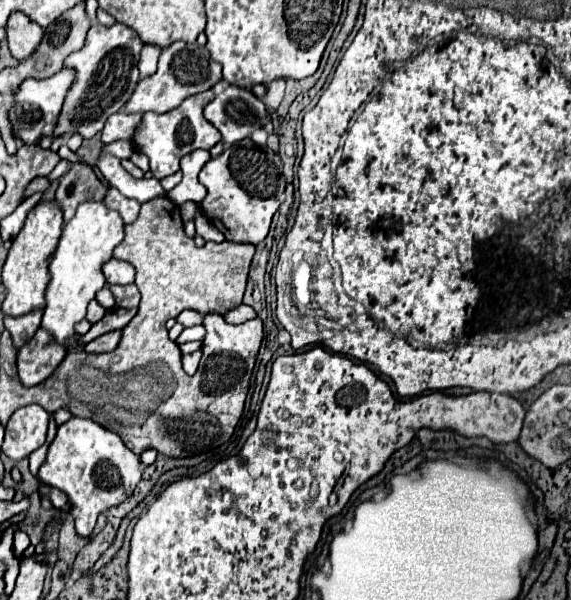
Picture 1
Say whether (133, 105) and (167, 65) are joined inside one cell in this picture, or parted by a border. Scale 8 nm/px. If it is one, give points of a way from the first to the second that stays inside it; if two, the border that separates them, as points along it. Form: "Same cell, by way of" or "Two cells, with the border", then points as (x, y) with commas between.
Same cell, by way of (154, 89)

